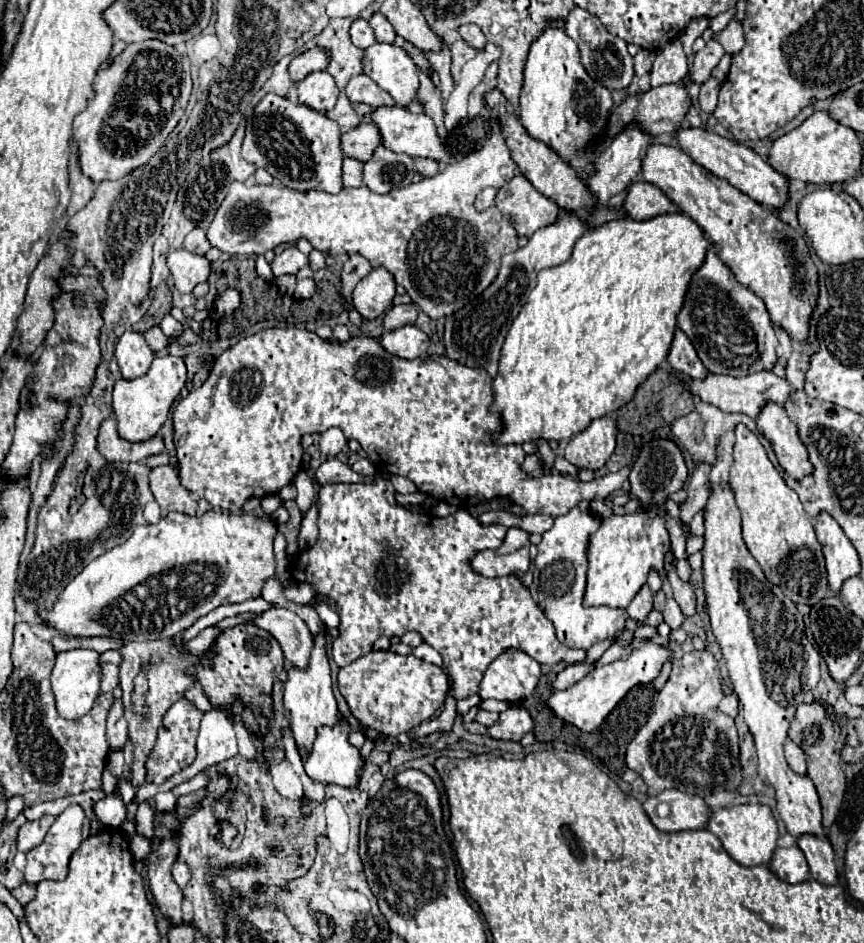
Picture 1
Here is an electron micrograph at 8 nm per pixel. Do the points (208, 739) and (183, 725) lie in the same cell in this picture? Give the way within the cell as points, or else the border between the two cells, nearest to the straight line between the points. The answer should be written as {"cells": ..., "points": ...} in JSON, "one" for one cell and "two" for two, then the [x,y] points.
{"cells":"two","points":[[148,783],[162,785],[171,776],[178,774],[195,761],[196,741],[204,713]]}

